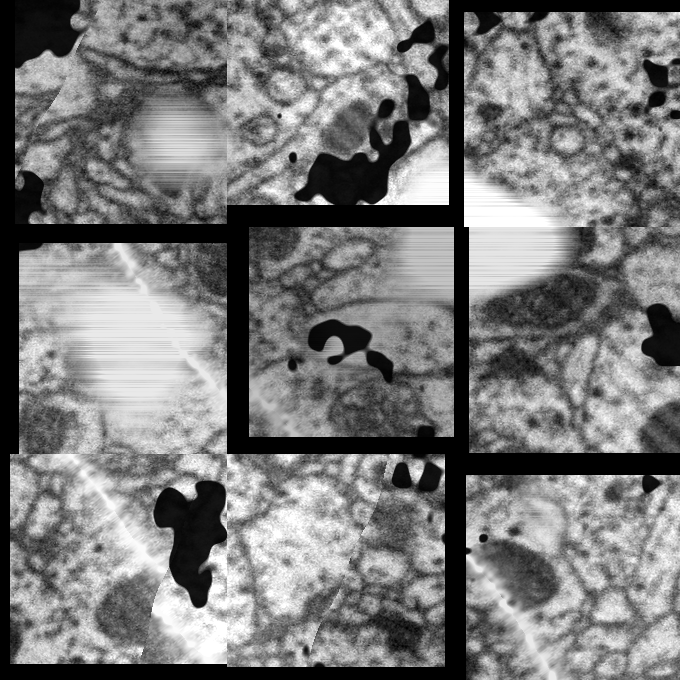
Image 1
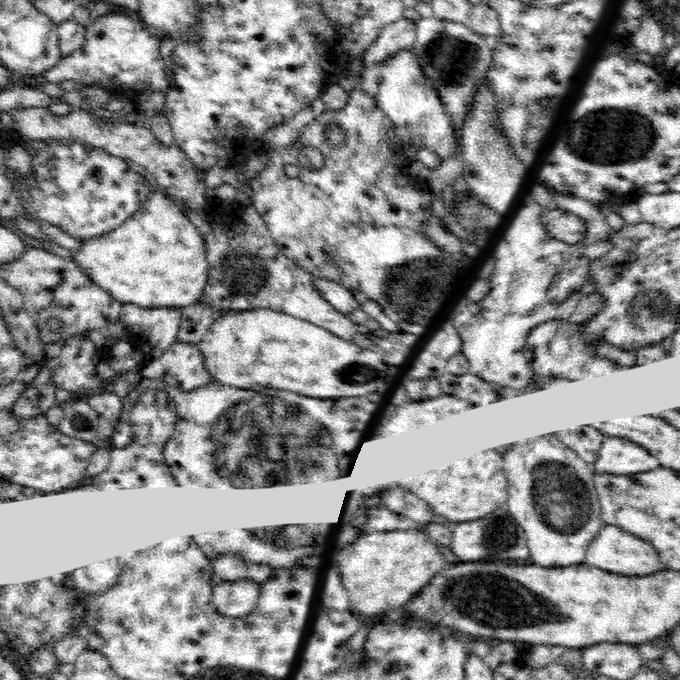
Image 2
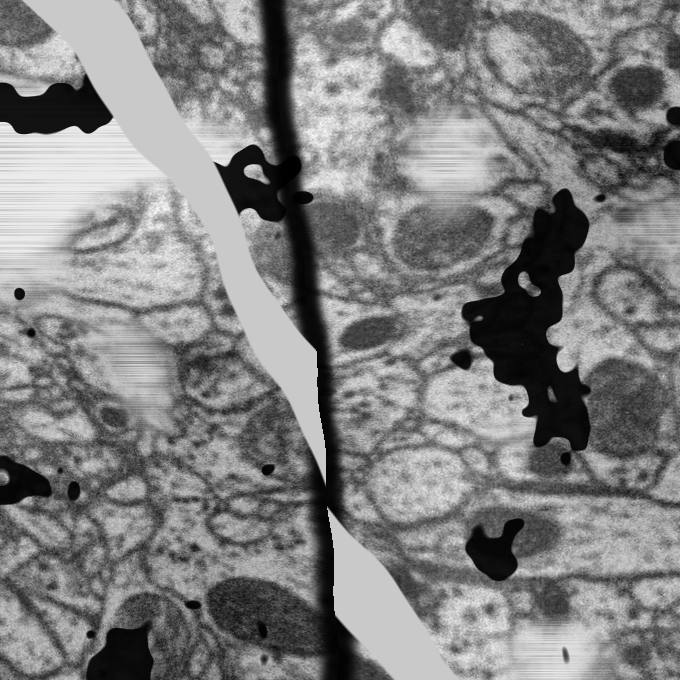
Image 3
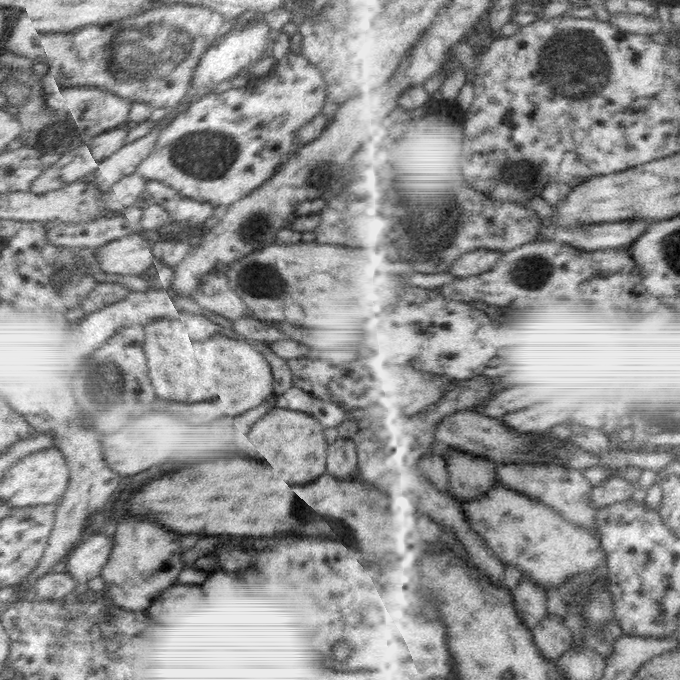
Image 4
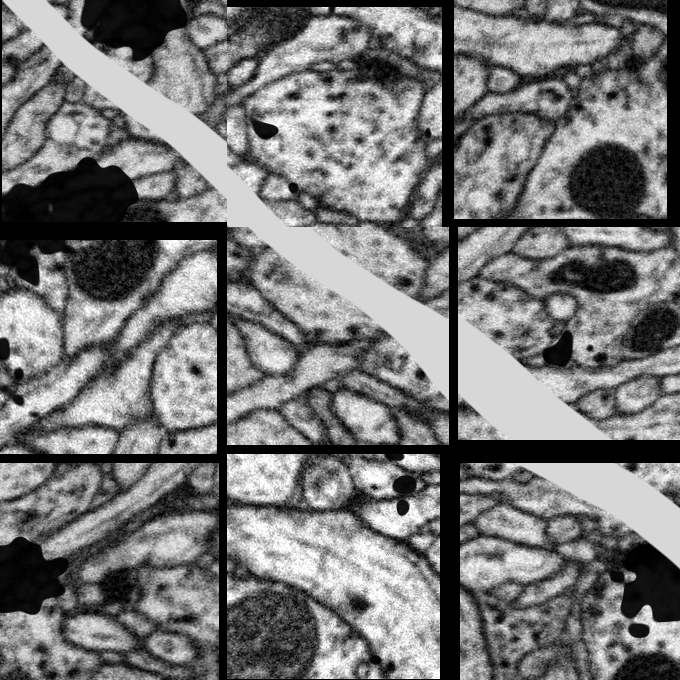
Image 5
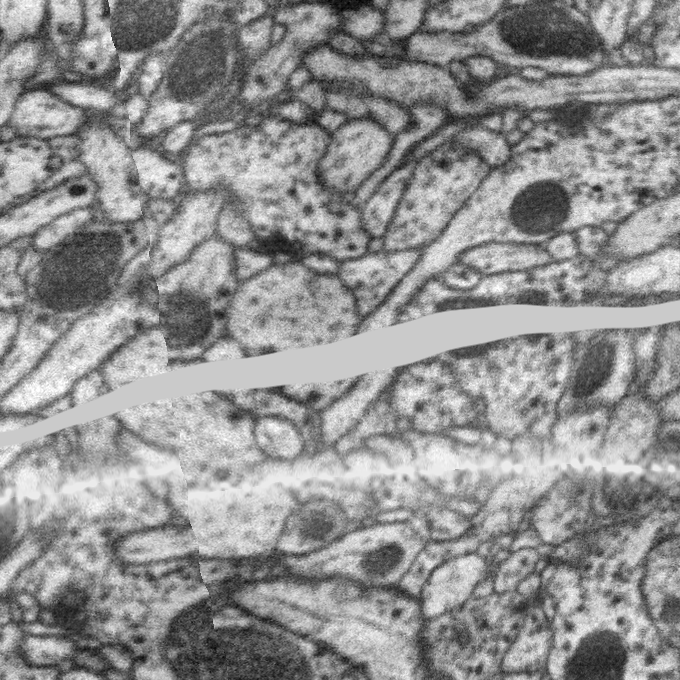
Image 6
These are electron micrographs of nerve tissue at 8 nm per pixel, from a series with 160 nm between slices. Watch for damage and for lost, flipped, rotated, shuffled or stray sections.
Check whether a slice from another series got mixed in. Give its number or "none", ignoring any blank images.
none

